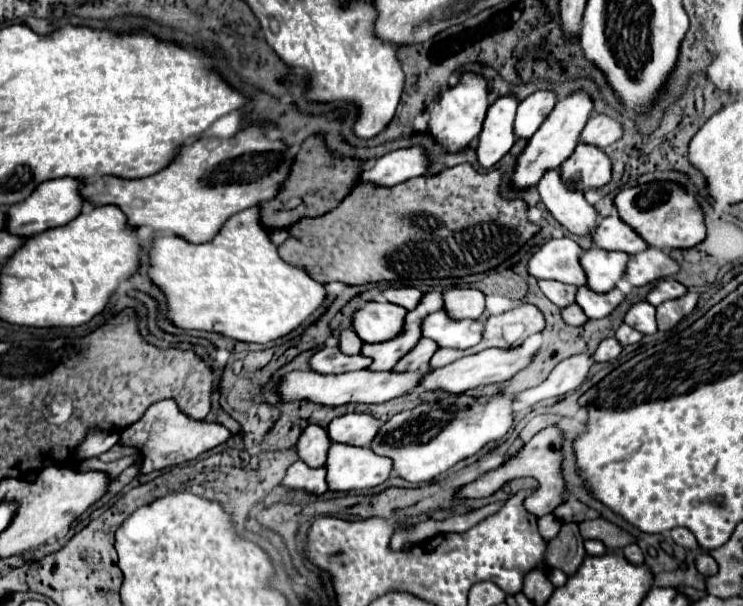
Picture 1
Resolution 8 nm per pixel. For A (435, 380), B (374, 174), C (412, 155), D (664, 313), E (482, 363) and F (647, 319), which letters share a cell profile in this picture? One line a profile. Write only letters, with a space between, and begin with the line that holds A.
A E
B C
D
F

